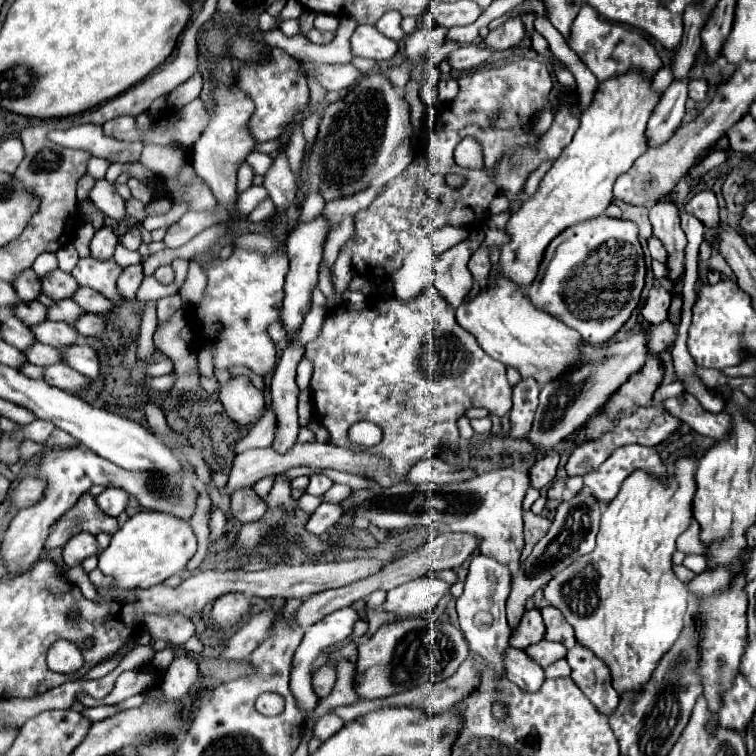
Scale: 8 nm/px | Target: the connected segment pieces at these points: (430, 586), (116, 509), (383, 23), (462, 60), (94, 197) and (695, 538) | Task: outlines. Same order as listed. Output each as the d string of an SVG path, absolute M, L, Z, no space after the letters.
M423 576L389 590L383 608L393 612L397 618L413 618L417 614L431 612L447 590L449 584Z
M107 488L103 494L97 496L97 502L99 502L99 508L109 514L109 516L119 516L127 502L129 502L129 494L121 488Z
M385 12L385 16L381 16L381 20L377 20L375 28L379 28L385 36L389 36L393 40L401 40L405 36L405 32L401 30L401 20L403 20L403 16L399 12Z
M469 44L469 46L463 46L463 48L457 48L453 50L449 56L447 56L447 62L451 64L453 70L471 70L479 64L483 64L487 58L487 54L483 50L477 50L475 44Z
M105 178L95 180L95 186L93 186L89 198L106 217L121 221L127 215L125 200L117 194L115 184L107 182Z
M693 522L691 528L679 536L679 550L685 554L689 550L691 554L703 554L705 556L705 544L701 544L699 534L701 534L701 526L697 522Z

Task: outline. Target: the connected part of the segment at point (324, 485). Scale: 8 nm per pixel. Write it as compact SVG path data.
M311 476L311 482L309 482L309 486L307 486L307 492L313 494L313 496L321 496L321 494L325 494L333 484L335 484L335 482L333 482L331 478L327 478L327 476Z

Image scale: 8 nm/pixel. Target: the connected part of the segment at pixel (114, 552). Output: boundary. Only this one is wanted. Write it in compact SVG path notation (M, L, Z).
M147 512L131 516L111 538L111 544L99 554L99 570L111 576L121 590L151 588L165 578L183 572L185 564L197 550L197 538L189 522L169 516L165 512Z

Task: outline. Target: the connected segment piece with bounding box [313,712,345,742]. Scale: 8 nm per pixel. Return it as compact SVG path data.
M329 712L329 714L325 714L323 718L317 720L317 726L315 726L313 734L315 734L315 738L319 738L319 740L323 742L323 740L327 740L329 736L333 736L335 732L339 732L339 730L343 728L343 724L345 724L345 722L343 722L337 714Z

